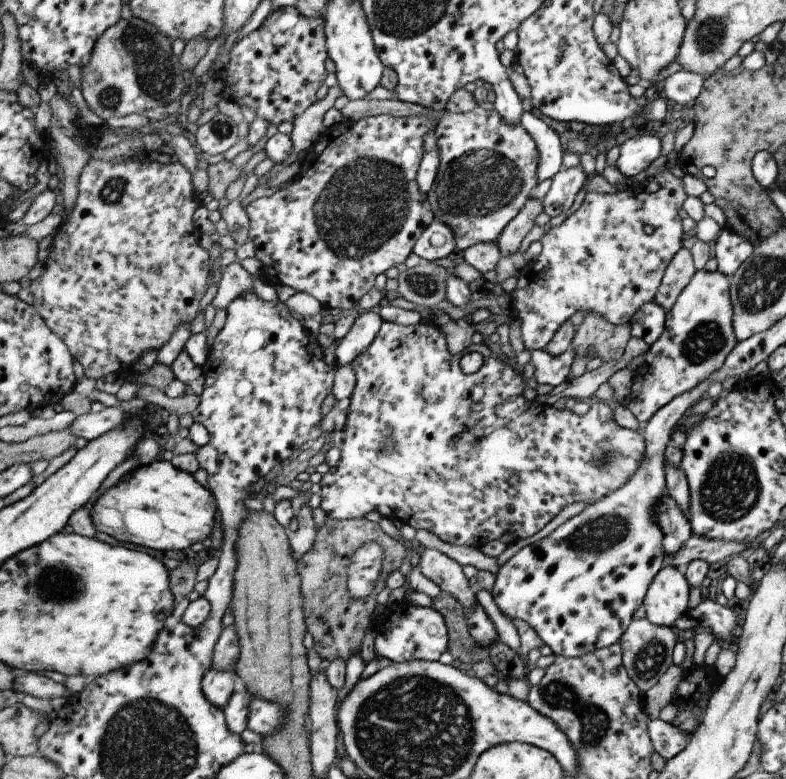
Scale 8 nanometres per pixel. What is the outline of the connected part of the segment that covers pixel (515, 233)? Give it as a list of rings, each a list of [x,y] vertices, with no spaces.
[[[531,196],[526,206],[507,224],[506,230],[499,237],[497,244],[503,257],[515,254],[521,248],[523,240],[535,228],[536,220],[543,211],[544,201]]]

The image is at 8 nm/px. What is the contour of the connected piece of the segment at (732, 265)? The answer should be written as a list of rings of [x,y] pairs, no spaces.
[[[722,228],[716,237],[713,256],[717,261],[717,270],[730,276],[753,250],[753,245],[741,235],[727,228]]]

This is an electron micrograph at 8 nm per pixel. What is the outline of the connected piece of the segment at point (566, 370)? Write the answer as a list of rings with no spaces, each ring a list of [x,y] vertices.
[[[573,346],[559,356],[553,356],[546,349],[529,349],[528,352],[530,353],[528,362],[534,367],[537,384],[550,384],[554,387],[571,378],[571,369],[578,355]]]

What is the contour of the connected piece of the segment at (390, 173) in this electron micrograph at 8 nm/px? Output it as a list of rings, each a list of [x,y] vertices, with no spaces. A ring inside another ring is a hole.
[[[389,113],[371,115],[351,122],[343,121],[329,127],[326,134],[306,152],[301,173],[286,183],[285,188],[270,197],[255,199],[246,208],[251,219],[250,239],[256,247],[255,257],[263,264],[260,276],[270,284],[285,284],[297,293],[309,293],[322,302],[324,308],[353,310],[361,302],[361,298],[371,292],[379,274],[387,272],[393,266],[399,266],[409,258],[422,234],[434,222],[434,208],[428,199],[428,193],[422,192],[419,186],[418,172],[425,152],[426,136],[437,127],[438,122],[432,117],[396,117]]]

